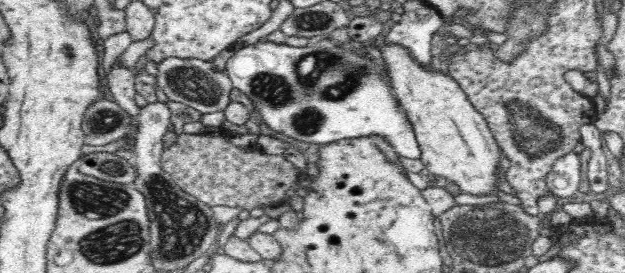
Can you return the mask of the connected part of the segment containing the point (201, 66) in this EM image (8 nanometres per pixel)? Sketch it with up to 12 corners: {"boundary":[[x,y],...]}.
{"boundary":[[238,45],[210,61],[168,58],[157,86],[200,114],[224,111]]}

